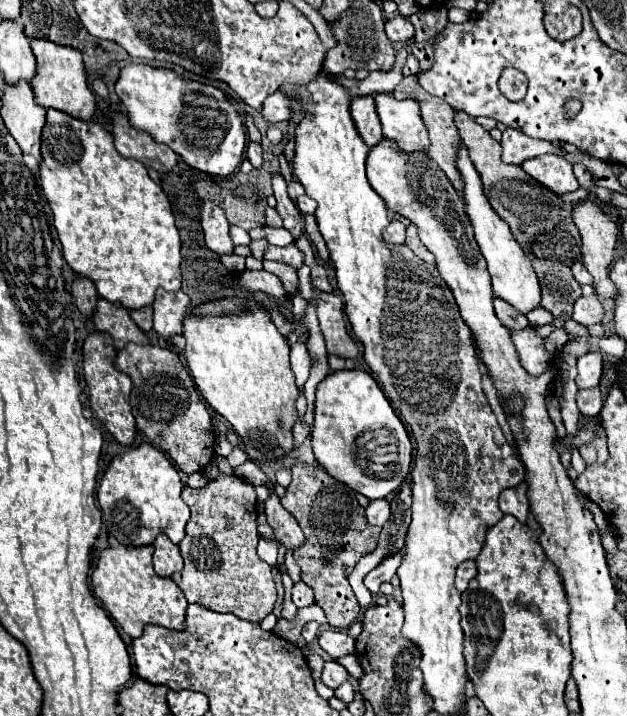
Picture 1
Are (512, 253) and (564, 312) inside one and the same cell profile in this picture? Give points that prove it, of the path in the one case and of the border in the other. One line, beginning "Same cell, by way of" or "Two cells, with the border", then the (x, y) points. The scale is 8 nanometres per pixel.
Two cells, with the border (532, 257), (532, 265), (535, 269), (541, 289), (541, 307)

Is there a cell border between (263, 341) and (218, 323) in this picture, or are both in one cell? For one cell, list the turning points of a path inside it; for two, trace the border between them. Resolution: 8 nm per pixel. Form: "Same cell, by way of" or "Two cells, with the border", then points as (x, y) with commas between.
Same cell, by way of (261, 339)

